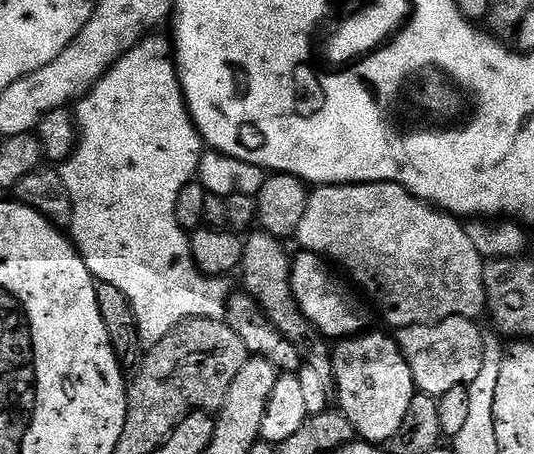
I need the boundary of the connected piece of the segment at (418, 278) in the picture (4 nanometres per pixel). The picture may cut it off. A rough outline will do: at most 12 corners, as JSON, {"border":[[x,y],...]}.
{"border":[[394,183],[314,186],[296,242],[393,329],[487,311],[458,216]]}

